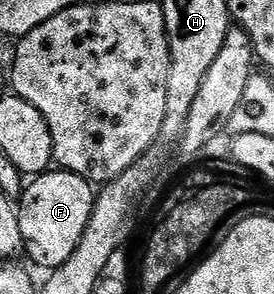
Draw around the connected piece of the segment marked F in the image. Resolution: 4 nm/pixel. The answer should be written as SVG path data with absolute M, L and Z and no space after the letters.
M51 168L46 172L32 177L26 183L25 189L17 202L17 213L21 224L21 236L26 257L31 257L39 266L44 266L44 271L56 270L81 244L81 236L85 236L85 228L91 219L91 213L95 207L97 190L86 178L77 176L73 172L62 168Z

